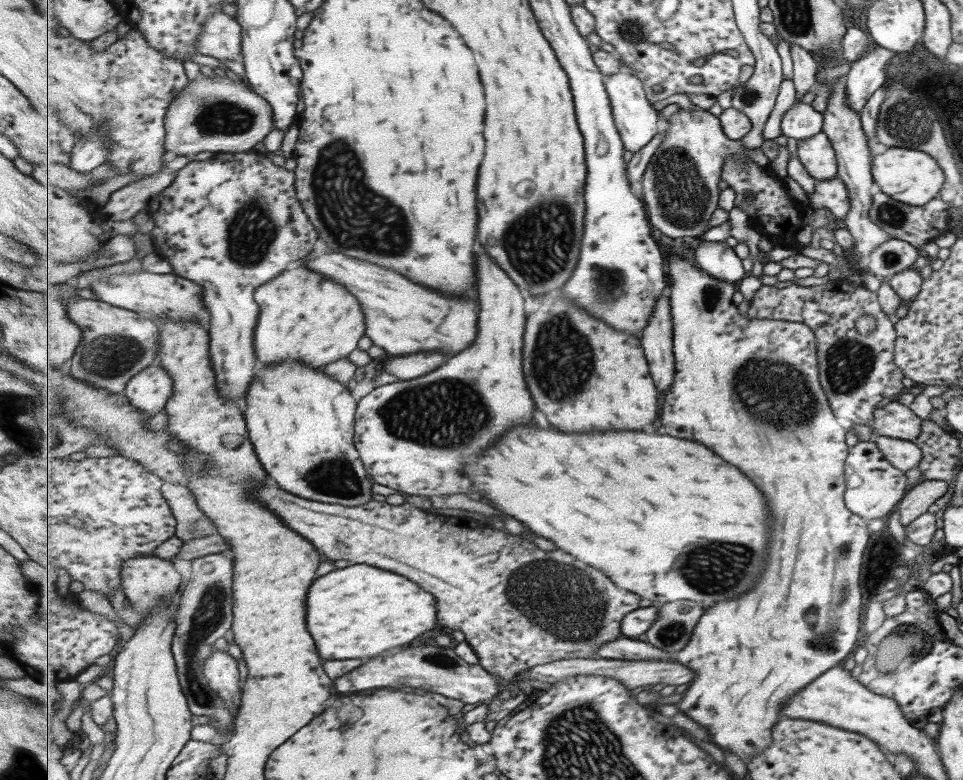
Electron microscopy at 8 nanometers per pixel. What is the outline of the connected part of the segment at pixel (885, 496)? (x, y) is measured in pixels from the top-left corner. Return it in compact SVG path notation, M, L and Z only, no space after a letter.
M857 441L849 452L844 471L847 481L845 504L854 515L865 517L867 520L885 519L906 493L907 480L904 473L884 460L874 442Z

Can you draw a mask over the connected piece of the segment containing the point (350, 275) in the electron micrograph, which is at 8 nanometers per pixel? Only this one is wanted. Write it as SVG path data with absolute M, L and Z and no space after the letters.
M339 252L309 256L304 264L313 268L315 272L321 272L327 278L337 280L339 284L345 284L349 292L357 292L361 306L365 308L365 316L369 316L367 336L371 336L377 346L385 348L386 353L400 356L421 352L427 348L441 348L457 354L477 338L479 314L475 300L447 298L443 294L437 294L429 288L423 288L407 280L395 270L365 260L355 260Z

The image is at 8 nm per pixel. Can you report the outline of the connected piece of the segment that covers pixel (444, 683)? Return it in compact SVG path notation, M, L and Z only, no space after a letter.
M452 645L445 648L439 646L405 648L399 654L385 658L383 664L381 658L375 658L373 662L367 662L365 666L349 672L347 676L337 678L339 692L359 692L371 688L403 688L403 686L425 688L426 691L461 700L464 704L479 704L479 702L487 704L503 692L503 689L507 689L507 686L502 686L500 680L480 663L467 664L463 658L459 658L453 651Z

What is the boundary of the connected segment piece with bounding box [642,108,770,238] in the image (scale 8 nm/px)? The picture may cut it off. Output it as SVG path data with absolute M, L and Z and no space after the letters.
M678 109L668 119L664 143L647 167L643 186L643 199L653 226L670 238L701 236L710 229L712 216L719 208L721 180L729 156L737 153L749 155L759 167L767 167L768 160L760 150L745 148L743 143L731 140L725 134L720 117L707 109L685 111Z

